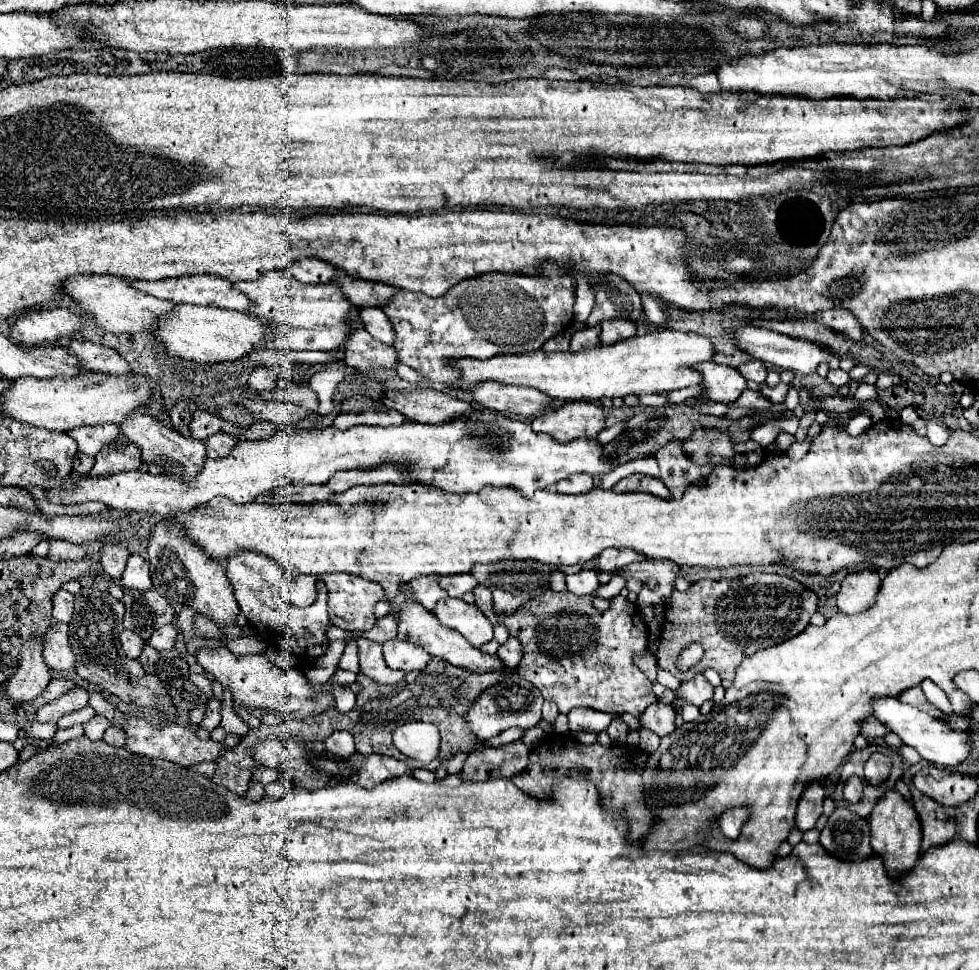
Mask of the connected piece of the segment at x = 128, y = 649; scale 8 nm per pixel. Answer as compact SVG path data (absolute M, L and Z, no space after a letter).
M123 630L121 632L121 644L123 644L123 652L129 656L129 658L139 658L145 642L143 638L139 638L135 632L131 630Z

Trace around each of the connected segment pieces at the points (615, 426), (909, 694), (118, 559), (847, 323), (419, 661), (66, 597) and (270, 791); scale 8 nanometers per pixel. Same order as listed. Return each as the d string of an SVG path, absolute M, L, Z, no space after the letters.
M615 420L611 426L607 426L607 428L597 436L597 442L599 442L599 444L607 444L607 442L615 440L615 438L621 434L623 428L625 428L625 420Z
M919 686L901 692L897 698L899 698L901 702L905 702L905 704L911 704L911 706L915 706L915 708L931 714L931 716L935 716L935 718L943 718L943 716L945 716L943 712L939 712L935 706L931 706L931 704L925 700L925 696L923 696L923 692L921 692Z
M105 544L101 548L101 564L105 574L109 574L115 582L121 580L121 574L125 570L129 558L129 550L123 546L113 546L113 544Z
M839 308L825 310L825 312L821 312L819 320L821 320L827 328L835 330L835 332L841 334L841 336L847 336L847 338L851 338L851 340L855 340L855 342L863 340L863 328L861 328L859 322L853 318L853 314L847 314L847 310L839 310Z
M401 640L385 642L383 656L385 656L385 664L389 668L405 670L405 672L421 670L431 660L431 656L421 646L415 646L411 642L401 642Z
M59 590L53 598L53 618L59 622L69 622L73 618L73 600L73 594L69 594L67 590Z
M289 781L285 782L272 782L264 785L265 797L271 798L272 800L278 800L282 798L286 793L293 790L293 786Z

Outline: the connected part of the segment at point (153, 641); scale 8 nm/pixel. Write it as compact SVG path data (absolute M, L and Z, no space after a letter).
M169 624L169 626L163 626L163 628L155 630L155 632L153 632L153 636L147 640L147 644L149 644L149 646L153 646L155 650L163 652L163 650L173 648L175 638L177 638L177 630Z

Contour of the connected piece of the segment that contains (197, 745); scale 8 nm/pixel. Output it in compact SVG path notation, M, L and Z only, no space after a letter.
M133 712L133 714L125 716L123 730L125 730L125 738L127 738L127 744L125 744L127 752L141 754L141 756L147 756L147 758L165 758L165 760L171 760L175 764L181 764L183 768L197 766L205 760L217 760L223 754L223 748L225 748L223 742L197 738L195 730L191 730L189 726L183 726L179 722L153 726L143 716L139 716L139 712Z

